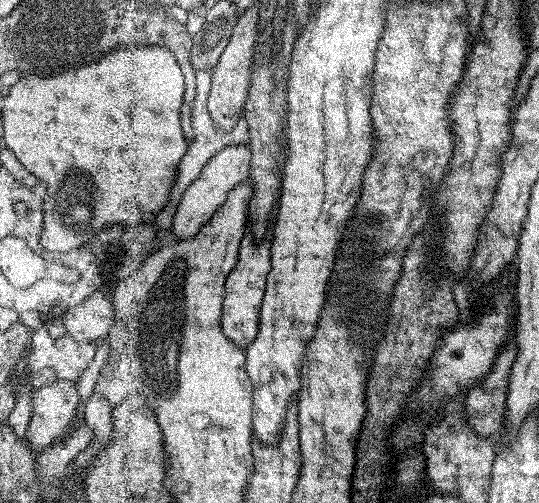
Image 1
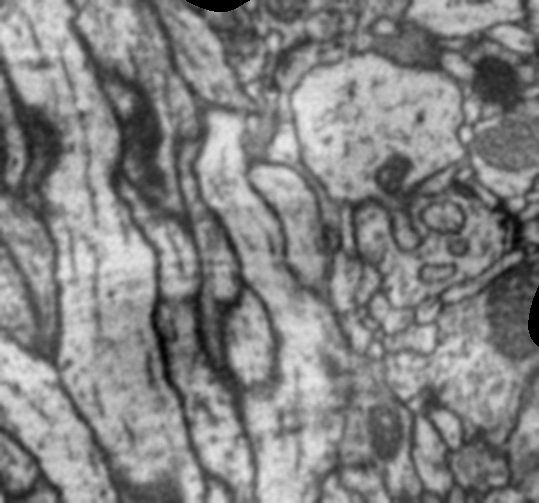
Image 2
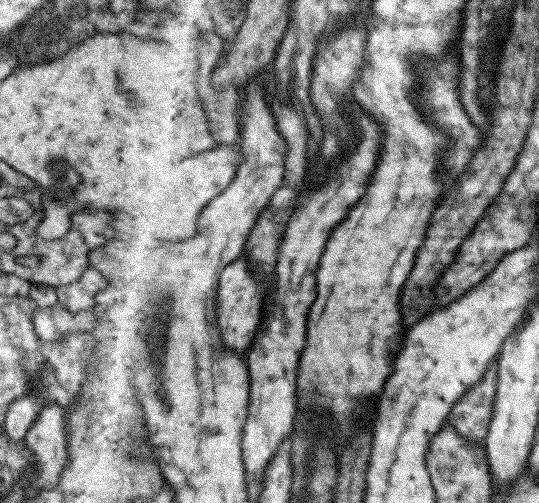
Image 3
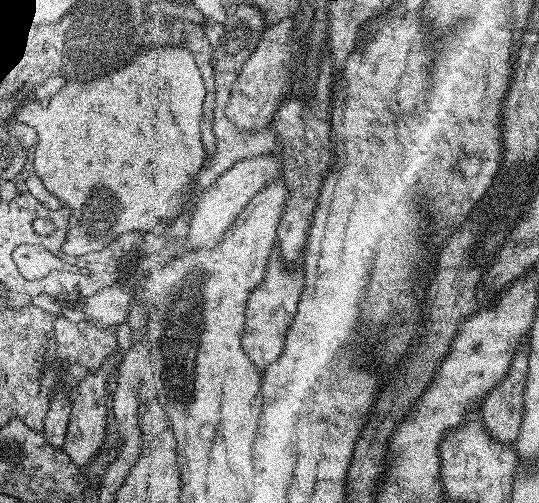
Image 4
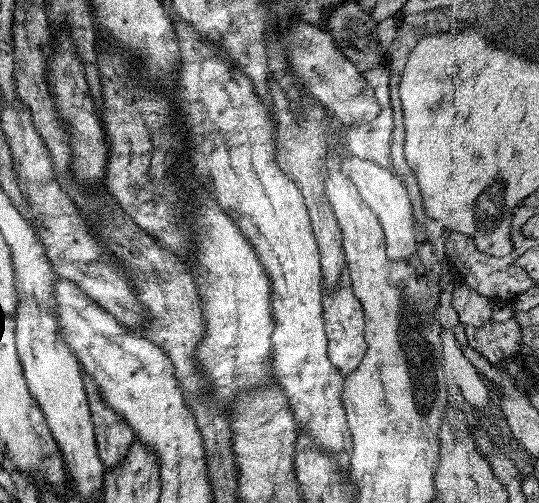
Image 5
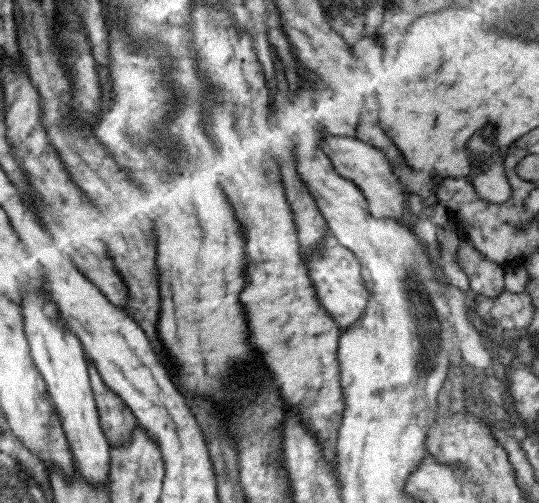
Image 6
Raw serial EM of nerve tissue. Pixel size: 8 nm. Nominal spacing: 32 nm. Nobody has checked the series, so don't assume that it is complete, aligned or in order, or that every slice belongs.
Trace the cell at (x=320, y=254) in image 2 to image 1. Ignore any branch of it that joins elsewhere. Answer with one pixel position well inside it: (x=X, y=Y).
(x=222, y=173)

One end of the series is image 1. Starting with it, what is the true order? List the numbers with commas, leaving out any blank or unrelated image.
1, 4, 5, 6, 3, 2

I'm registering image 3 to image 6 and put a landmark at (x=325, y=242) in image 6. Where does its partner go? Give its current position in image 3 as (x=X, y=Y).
(x=250, y=255)

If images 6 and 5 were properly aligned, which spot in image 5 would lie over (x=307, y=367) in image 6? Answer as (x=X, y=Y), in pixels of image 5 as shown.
(x=315, y=406)

